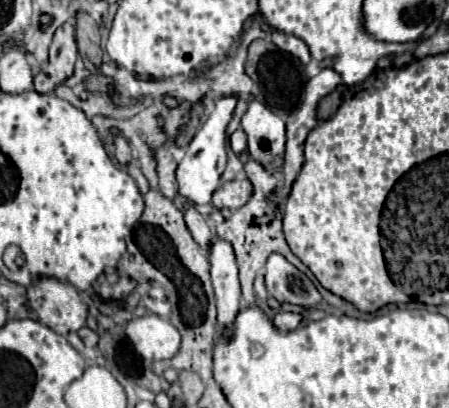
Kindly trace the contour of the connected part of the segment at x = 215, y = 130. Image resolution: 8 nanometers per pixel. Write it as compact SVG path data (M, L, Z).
M221 95L215 101L213 111L207 115L203 125L195 133L193 141L189 143L189 151L187 151L185 159L177 167L179 193L195 205L207 205L211 201L211 195L217 189L217 185L221 185L221 173L225 171L225 163L227 163L227 151L225 151L227 127L229 127L229 121L233 117L237 101L239 101L237 95Z

